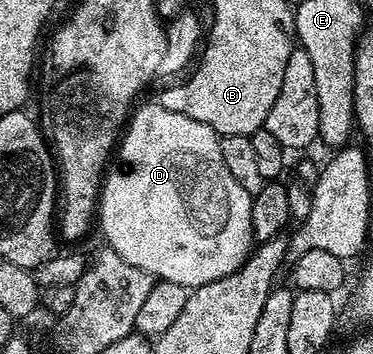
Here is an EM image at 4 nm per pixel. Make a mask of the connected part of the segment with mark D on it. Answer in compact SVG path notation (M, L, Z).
M160 102L145 104L141 109L139 108L130 115L127 127L119 141L119 147L116 149L117 168L110 167L108 169L101 185L99 228L101 224L101 232L105 235L104 243L112 247L123 262L146 271L147 274L156 277L157 280L179 282L190 290L203 286L207 282L215 282L219 278L227 278L227 274L239 270L241 263L251 255L251 249L255 244L253 223L251 222L252 196L247 190L243 190L243 186L239 186L239 182L235 182L231 178L231 170L227 170L227 162L223 162L221 141L217 132L211 130L211 126L203 126L203 122L195 122L195 118L187 118L187 114L175 114L175 110L167 110Z

